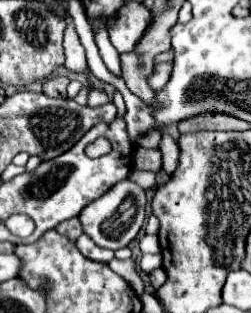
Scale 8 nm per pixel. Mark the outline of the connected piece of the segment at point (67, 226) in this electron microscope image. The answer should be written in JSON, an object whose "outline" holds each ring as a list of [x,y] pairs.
{"outline":[[[74,217],[72,221],[62,221],[62,223],[56,227],[56,231],[62,233],[62,235],[66,235],[70,241],[76,241],[76,239],[82,235],[82,225],[80,225],[80,221]]]}

